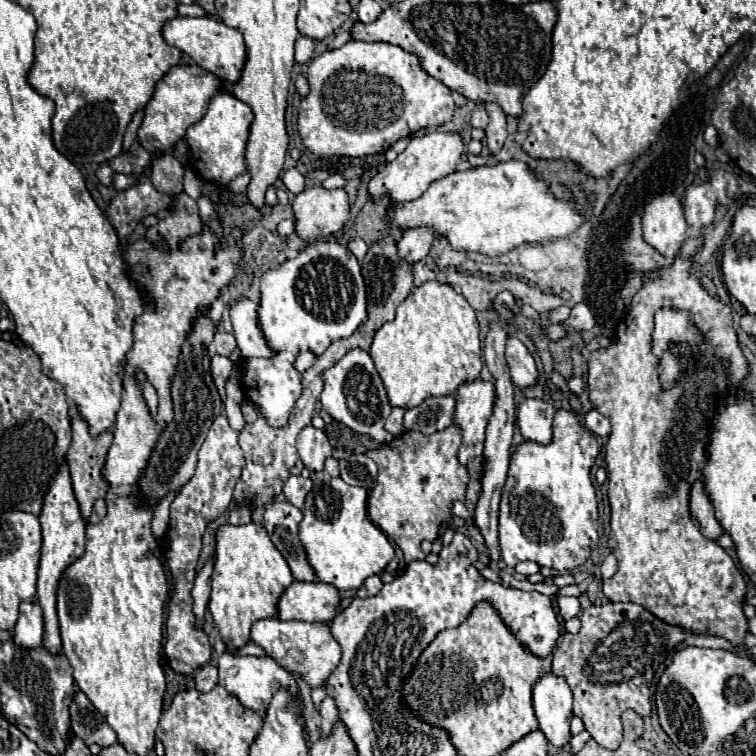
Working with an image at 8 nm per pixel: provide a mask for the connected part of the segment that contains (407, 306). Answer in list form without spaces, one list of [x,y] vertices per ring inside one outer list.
[[[429,280],[403,300],[393,322],[385,322],[373,338],[369,354],[385,384],[389,402],[415,408],[429,396],[453,394],[459,384],[479,378],[483,368],[479,322],[469,302],[449,284]]]

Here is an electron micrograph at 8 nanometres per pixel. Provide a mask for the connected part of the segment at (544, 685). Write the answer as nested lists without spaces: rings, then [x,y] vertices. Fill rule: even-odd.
[[[553,670],[541,674],[541,678],[533,684],[533,708],[539,720],[539,728],[543,730],[547,740],[557,748],[567,744],[571,738],[571,704],[573,694],[569,684]]]

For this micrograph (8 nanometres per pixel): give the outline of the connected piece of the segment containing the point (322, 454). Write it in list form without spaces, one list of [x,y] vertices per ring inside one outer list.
[[[305,426],[297,438],[299,458],[311,472],[321,472],[325,460],[331,456],[331,444],[323,430],[315,426]]]

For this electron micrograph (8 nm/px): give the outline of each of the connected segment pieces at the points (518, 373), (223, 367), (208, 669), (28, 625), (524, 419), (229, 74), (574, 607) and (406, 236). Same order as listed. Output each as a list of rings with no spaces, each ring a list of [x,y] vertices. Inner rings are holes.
[[[515,336],[507,338],[505,358],[507,358],[507,366],[511,370],[511,380],[519,388],[527,388],[527,386],[533,386],[537,382],[539,372],[537,372],[535,360],[519,338],[515,338]]]
[[[225,356],[211,358],[211,376],[213,376],[213,382],[223,400],[225,400],[225,382],[231,374],[233,374],[233,362],[229,358],[225,358]]]
[[[203,664],[203,668],[199,668],[195,676],[195,688],[199,692],[211,692],[215,684],[217,684],[217,666]]]
[[[39,600],[21,602],[21,614],[13,630],[15,644],[21,648],[37,648],[43,642],[43,610]]]
[[[525,398],[517,408],[517,426],[525,440],[547,444],[551,440],[551,420],[555,408],[539,398]]]
[[[175,16],[175,18],[165,22],[163,38],[169,46],[179,48],[187,56],[191,56],[191,60],[195,64],[199,64],[201,68],[217,74],[219,78],[223,78],[227,82],[237,82],[239,80],[243,64],[245,64],[243,36],[235,28],[225,26],[221,20],[215,20],[215,18],[209,18],[209,16],[201,16],[201,18]]]
[[[559,596],[557,604],[559,604],[559,614],[561,614],[563,620],[569,620],[573,616],[579,616],[579,612],[581,612],[581,606],[579,606],[579,600],[577,598]]]
[[[427,226],[407,228],[401,236],[401,240],[397,242],[399,256],[405,258],[409,264],[415,264],[429,254],[429,250],[433,246],[433,240],[435,240],[433,228],[427,228]]]

